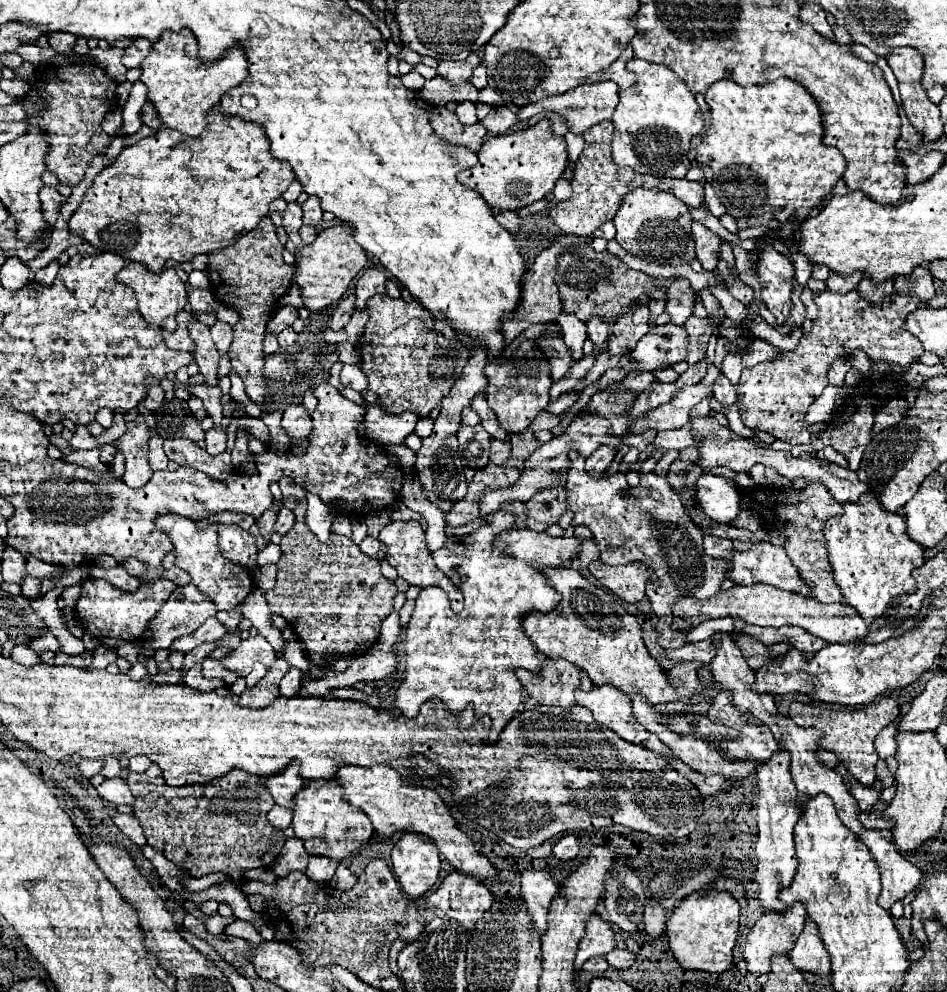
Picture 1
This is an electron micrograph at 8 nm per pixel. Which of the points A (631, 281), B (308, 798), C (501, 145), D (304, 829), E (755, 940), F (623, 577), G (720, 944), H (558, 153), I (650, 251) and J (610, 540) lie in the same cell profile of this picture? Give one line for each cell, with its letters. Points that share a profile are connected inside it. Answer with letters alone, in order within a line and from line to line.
A
B D
C H
E
F
G
I
J

